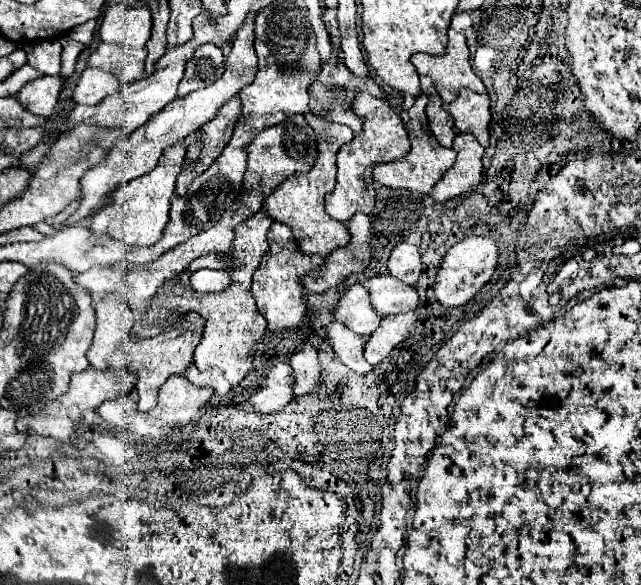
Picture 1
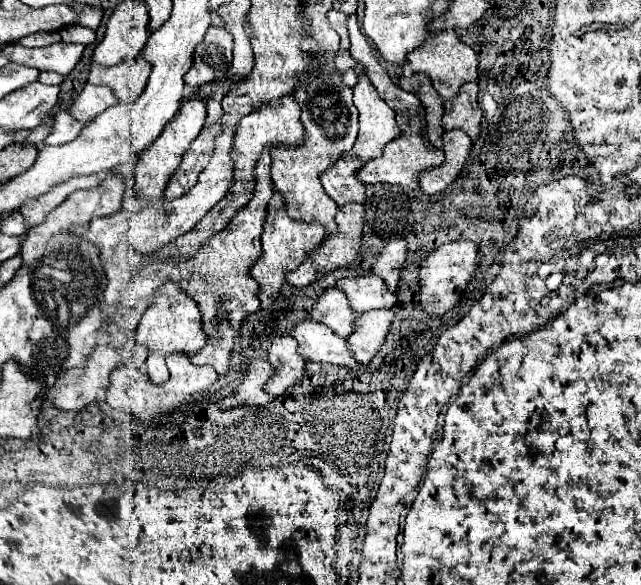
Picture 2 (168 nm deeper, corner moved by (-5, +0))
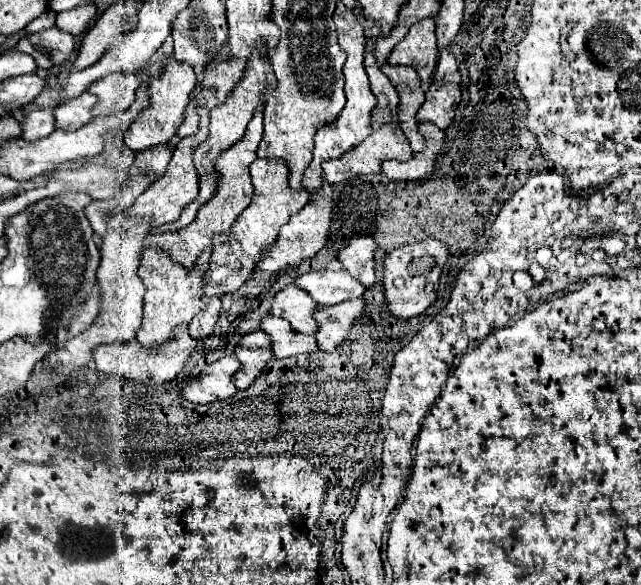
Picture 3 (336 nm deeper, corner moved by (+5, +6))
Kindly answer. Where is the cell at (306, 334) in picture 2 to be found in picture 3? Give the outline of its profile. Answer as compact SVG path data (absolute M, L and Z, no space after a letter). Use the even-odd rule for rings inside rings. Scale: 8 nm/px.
M267 316L261 320L261 330L271 334L273 340L273 354L277 358L289 358L297 354L313 354L321 348L315 342L315 336L311 334L297 334L289 322L277 316Z

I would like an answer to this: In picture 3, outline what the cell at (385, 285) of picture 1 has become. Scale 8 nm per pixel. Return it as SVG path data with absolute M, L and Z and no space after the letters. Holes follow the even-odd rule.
M345 270L307 272L295 280L295 286L309 292L311 298L321 306L333 306L349 298L361 298L367 292L367 288L361 286L361 282L357 282L351 274L345 274Z

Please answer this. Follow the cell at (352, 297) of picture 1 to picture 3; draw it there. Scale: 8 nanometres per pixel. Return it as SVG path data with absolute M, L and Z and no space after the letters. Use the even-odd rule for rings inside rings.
M291 284L275 294L271 314L285 318L297 332L317 334L317 322L313 318L317 308L319 308L317 302L313 302L309 294L305 294L303 290L297 290L297 286Z

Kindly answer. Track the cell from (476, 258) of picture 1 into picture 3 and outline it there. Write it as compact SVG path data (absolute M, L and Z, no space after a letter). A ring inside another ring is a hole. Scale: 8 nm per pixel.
M435 238L407 244L387 254L383 282L385 282L385 300L389 312L397 318L413 318L423 314L437 298L437 284L447 258L449 258L447 244Z

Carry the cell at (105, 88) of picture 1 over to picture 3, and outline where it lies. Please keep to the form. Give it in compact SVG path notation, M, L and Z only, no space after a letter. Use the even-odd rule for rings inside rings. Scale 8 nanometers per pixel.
M85 92L69 102L59 104L57 108L53 108L55 114L55 122L57 128L65 128L65 130L77 130L81 126L85 126L87 122L91 122L93 114L93 106L97 104L97 96L91 92Z

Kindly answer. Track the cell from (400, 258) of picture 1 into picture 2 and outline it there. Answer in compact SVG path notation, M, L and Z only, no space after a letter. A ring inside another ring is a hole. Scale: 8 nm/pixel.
M395 238L381 250L377 260L371 264L371 272L375 272L391 292L397 292L399 274L401 274L405 256L407 256L407 242Z

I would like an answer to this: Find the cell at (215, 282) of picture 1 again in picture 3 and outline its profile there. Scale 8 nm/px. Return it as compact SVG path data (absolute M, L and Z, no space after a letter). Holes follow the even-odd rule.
M159 248L143 250L141 266L139 266L139 278L145 284L143 324L141 330L137 332L137 342L141 344L141 348L153 350L157 346L165 346L165 342L169 342L177 332L179 324L189 324L197 312L204 310L205 304L199 300L199 294L203 294L209 260L211 260L211 250L205 250L199 256L195 270L185 270L177 262L171 262L169 256Z

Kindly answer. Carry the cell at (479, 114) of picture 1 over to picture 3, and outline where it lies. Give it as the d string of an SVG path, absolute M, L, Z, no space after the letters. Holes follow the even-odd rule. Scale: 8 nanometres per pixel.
M449 72L443 78L435 78L425 92L425 102L417 112L419 122L433 122L441 130L447 130L455 118L457 104L461 102L461 74Z

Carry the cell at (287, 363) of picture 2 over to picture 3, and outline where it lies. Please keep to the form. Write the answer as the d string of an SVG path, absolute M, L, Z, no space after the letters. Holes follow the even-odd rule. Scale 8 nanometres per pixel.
M263 330L249 332L235 346L235 356L241 362L241 368L235 372L235 386L245 390L261 376L261 370L273 358L271 338Z

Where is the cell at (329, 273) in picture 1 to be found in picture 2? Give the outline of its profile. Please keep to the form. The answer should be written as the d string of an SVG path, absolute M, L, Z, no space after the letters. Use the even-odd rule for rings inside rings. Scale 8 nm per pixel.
M349 202L345 204L343 208L339 208L337 216L335 216L335 222L337 222L337 230L335 232L327 232L325 238L323 238L323 244L309 254L309 258L299 264L297 270L291 270L291 272L285 272L285 278L291 286L307 286L315 280L319 280L321 276L329 274L331 270L335 268L341 268L341 266L349 266L355 262L357 258L357 252L359 252L359 246L361 246L361 232L363 232L363 218L365 218L365 210L361 204L355 204L355 202Z

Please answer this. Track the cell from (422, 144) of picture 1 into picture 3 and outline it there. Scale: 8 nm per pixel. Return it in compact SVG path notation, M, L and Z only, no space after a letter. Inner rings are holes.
M365 46L365 72L367 72L369 82L371 82L371 92L377 98L377 106L375 106L375 110L371 114L373 134L369 134L369 138L365 138L357 148L353 148L347 154L343 154L339 160L329 160L329 162L323 164L323 174L325 174L325 180L329 180L329 184L345 182L353 174L357 174L357 176L381 174L381 162L383 160L401 160L401 162L407 162L413 156L413 150L411 150L411 146L409 146L403 130L399 128L399 118L397 118L399 94L393 88L393 84L389 82L389 78L375 64L375 58L373 58L373 52L371 52L369 46Z

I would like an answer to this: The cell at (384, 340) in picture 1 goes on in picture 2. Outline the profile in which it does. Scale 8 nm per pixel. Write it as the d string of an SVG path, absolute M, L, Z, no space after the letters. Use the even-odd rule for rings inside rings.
M371 310L355 318L353 332L347 336L351 358L359 364L367 364L385 342L393 320L393 310Z

